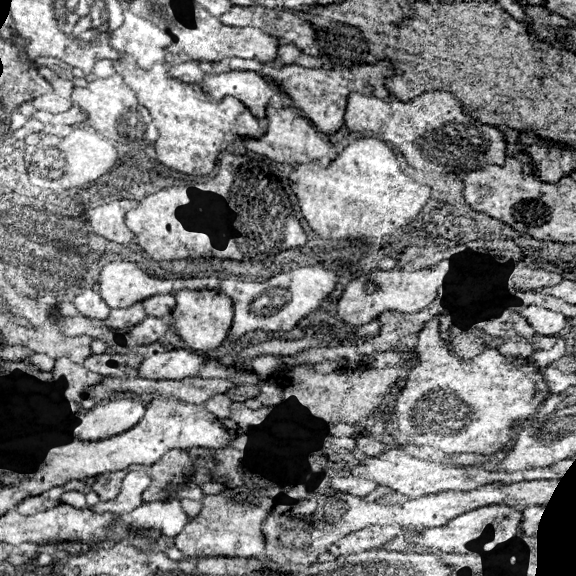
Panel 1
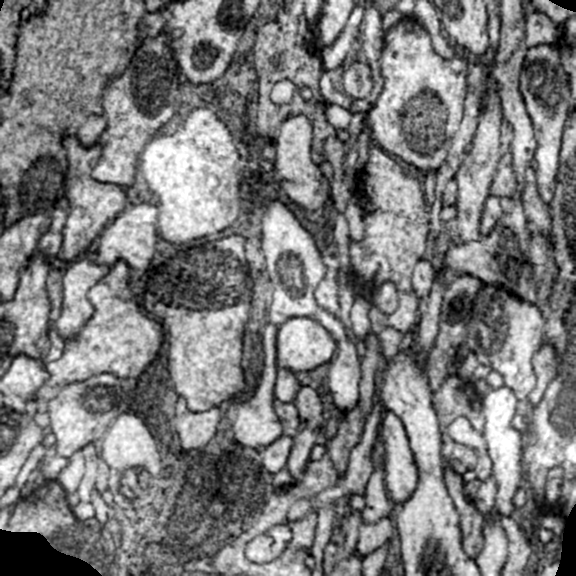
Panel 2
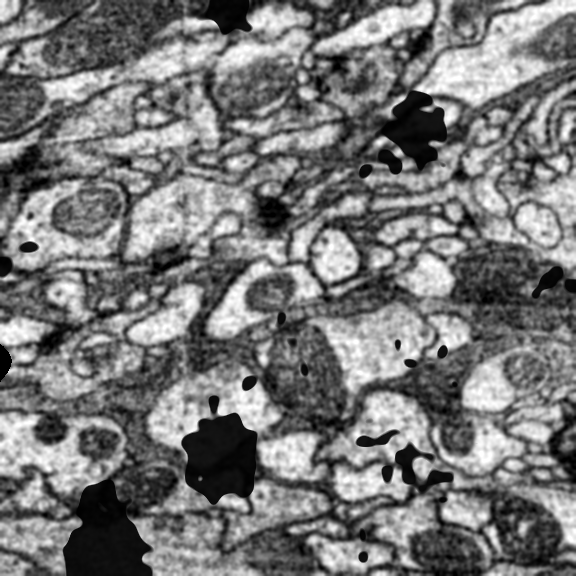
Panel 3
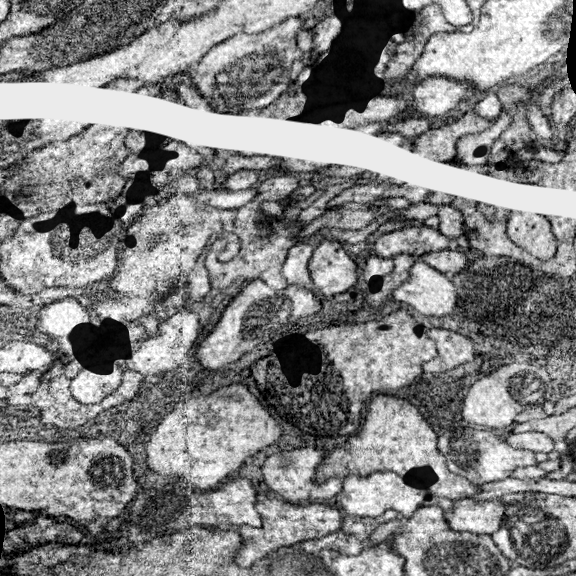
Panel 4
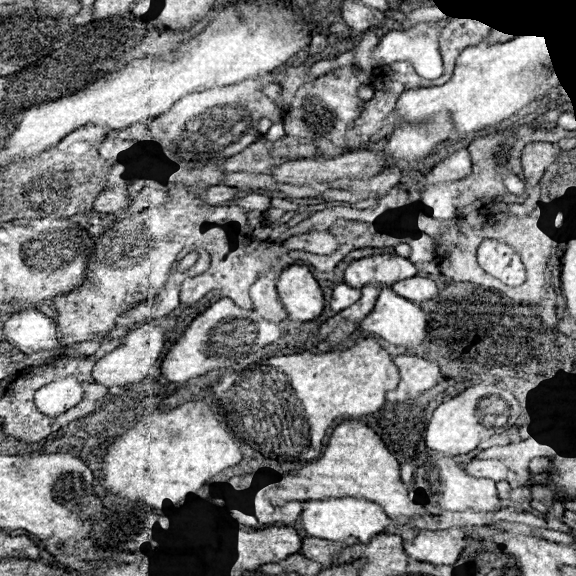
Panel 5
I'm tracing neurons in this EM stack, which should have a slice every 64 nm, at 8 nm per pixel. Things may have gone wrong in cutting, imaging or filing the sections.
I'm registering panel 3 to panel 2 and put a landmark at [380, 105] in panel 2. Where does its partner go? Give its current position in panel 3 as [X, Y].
[85, 260]

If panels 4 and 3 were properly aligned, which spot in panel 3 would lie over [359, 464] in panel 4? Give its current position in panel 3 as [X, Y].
[353, 450]

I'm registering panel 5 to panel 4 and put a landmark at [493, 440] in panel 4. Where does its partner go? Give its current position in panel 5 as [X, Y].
[455, 467]

